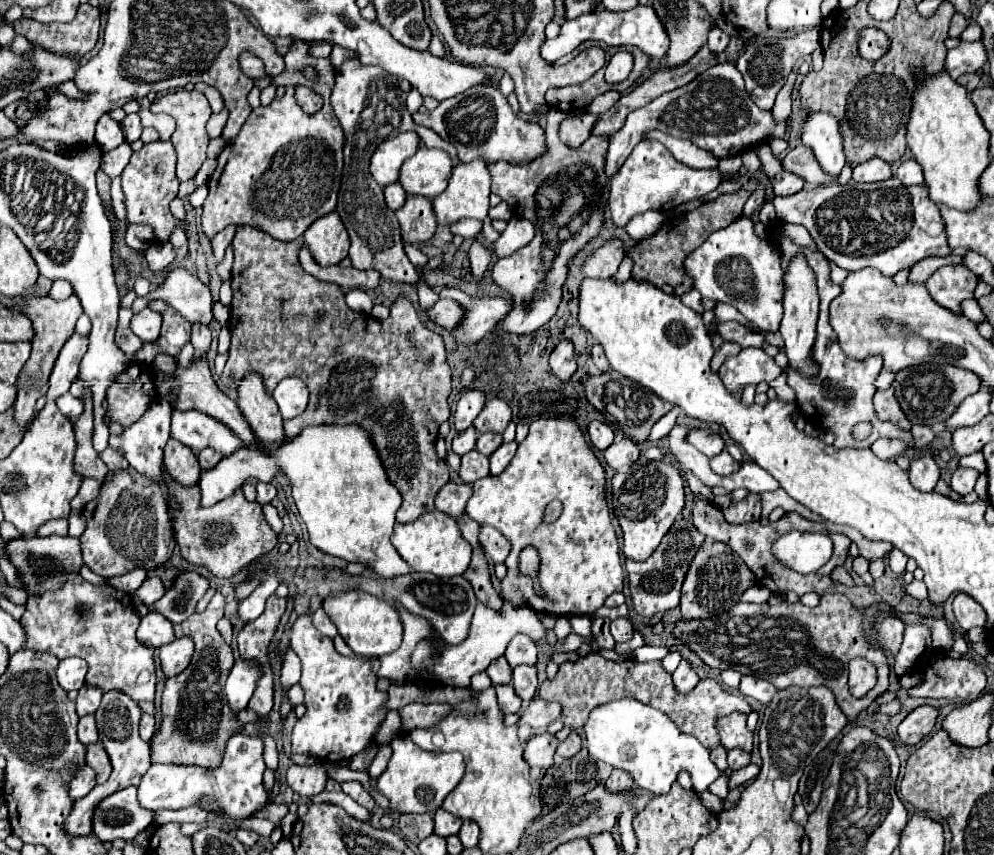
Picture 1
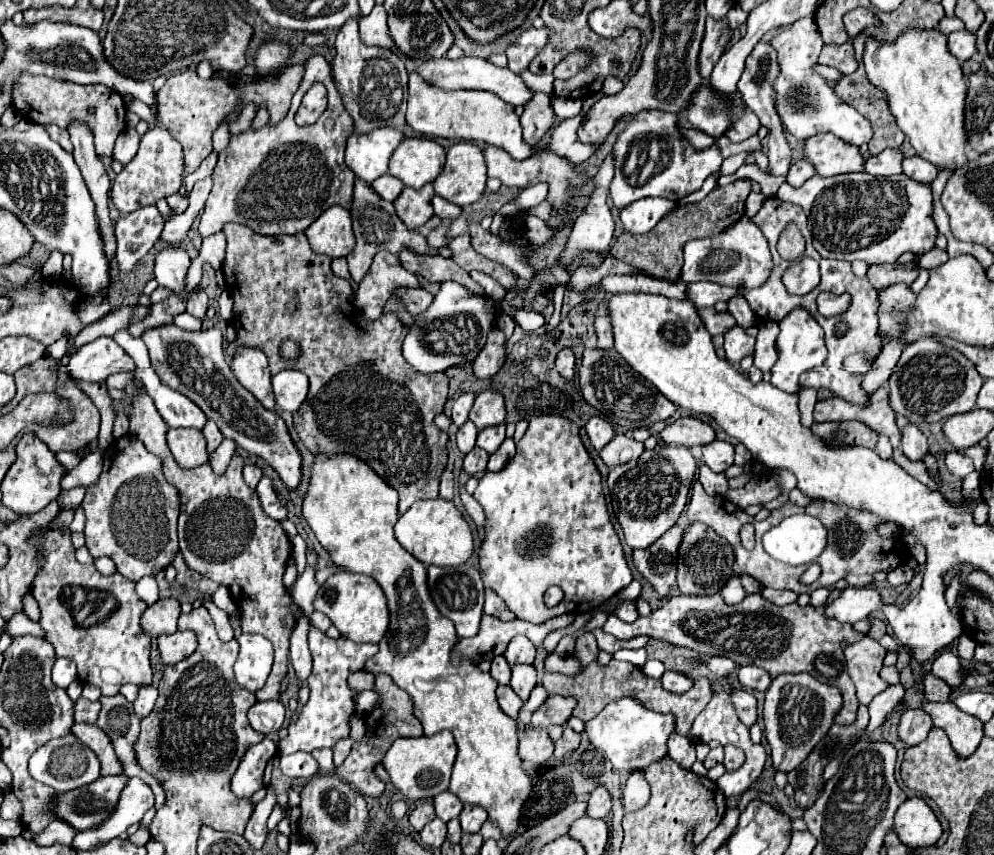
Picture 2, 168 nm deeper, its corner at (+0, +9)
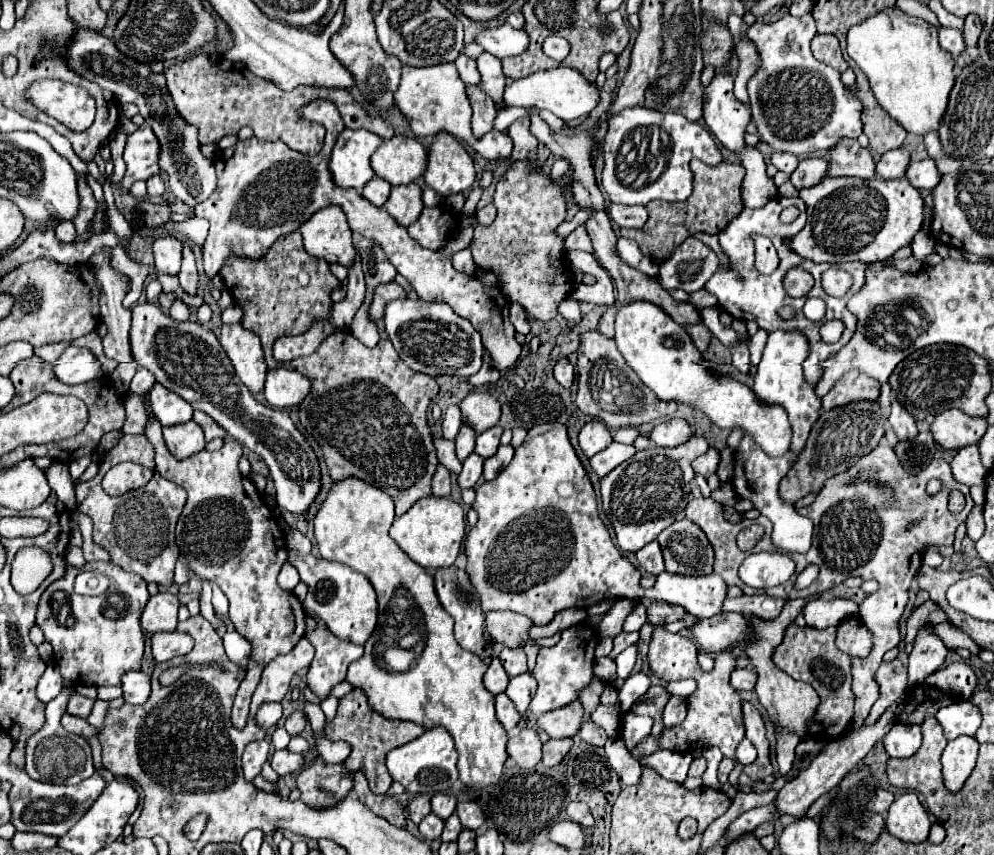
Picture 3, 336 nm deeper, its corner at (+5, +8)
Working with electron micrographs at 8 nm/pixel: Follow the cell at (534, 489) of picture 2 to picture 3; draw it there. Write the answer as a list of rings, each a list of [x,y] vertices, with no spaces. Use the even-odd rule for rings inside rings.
[[[541,424],[541,426],[535,426],[529,430],[525,442],[515,450],[515,458],[511,460],[511,464],[491,482],[483,482],[481,486],[477,486],[477,500],[473,504],[473,508],[477,510],[479,514],[479,520],[477,524],[469,530],[467,534],[467,540],[465,540],[465,556],[467,556],[467,568],[465,572],[469,574],[469,580],[473,584],[473,588],[477,590],[479,594],[479,600],[481,600],[481,608],[483,612],[491,612],[491,610],[513,610],[513,612],[519,612],[519,614],[525,614],[529,616],[537,626],[545,626],[549,624],[555,614],[559,614],[561,610],[565,610],[565,606],[569,608],[589,608],[601,600],[609,600],[609,598],[645,598],[649,596],[651,600],[677,600],[679,598],[679,586],[681,586],[681,602],[669,602],[669,604],[679,604],[683,606],[689,614],[693,616],[699,616],[699,618],[711,618],[715,614],[719,614],[721,606],[723,606],[723,600],[727,598],[727,586],[721,578],[717,578],[717,574],[707,574],[707,576],[677,576],[677,574],[669,574],[669,572],[663,572],[667,576],[659,576],[657,584],[653,588],[643,588],[641,586],[641,572],[625,558],[621,556],[621,552],[615,548],[615,544],[611,542],[611,536],[605,528],[605,524],[599,520],[597,516],[597,500],[595,500],[595,492],[593,492],[593,486],[591,486],[591,480],[585,472],[585,468],[581,466],[569,438],[567,438],[567,430],[563,424]],[[661,580],[667,580],[667,582],[661,582]],[[681,582],[681,584],[679,584]],[[661,584],[667,584],[667,590],[659,588]]]

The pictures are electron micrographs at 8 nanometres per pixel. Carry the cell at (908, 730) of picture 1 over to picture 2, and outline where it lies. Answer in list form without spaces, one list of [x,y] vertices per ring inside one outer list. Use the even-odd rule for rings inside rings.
[[[906,709],[900,717],[898,735],[908,745],[918,745],[922,739],[926,739],[930,729],[932,729],[932,721],[924,709]]]

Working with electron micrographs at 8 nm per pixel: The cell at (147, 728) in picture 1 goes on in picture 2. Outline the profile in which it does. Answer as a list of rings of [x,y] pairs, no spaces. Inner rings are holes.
[[[140,687],[138,699],[134,701],[134,711],[138,713],[140,719],[148,717],[150,711],[154,709],[154,701],[158,697],[158,689],[156,687]]]

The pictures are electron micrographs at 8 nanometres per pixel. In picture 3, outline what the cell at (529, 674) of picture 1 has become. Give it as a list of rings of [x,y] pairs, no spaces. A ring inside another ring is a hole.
[[[525,672],[525,674],[519,674],[519,676],[511,678],[511,682],[509,682],[505,694],[511,698],[511,702],[515,704],[517,712],[519,712],[519,714],[525,714],[525,710],[527,710],[531,698],[533,698],[533,694],[535,694],[535,690],[537,690],[535,678],[533,678],[529,672]]]

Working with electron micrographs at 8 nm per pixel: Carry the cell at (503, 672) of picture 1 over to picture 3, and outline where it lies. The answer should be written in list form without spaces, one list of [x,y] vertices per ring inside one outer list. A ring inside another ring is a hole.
[[[493,658],[493,660],[491,660],[491,664],[489,664],[489,668],[487,668],[485,676],[483,676],[483,682],[485,682],[485,688],[487,688],[493,696],[505,692],[507,684],[509,684],[509,676],[507,676],[507,672],[503,670],[503,664],[501,664],[499,658]]]

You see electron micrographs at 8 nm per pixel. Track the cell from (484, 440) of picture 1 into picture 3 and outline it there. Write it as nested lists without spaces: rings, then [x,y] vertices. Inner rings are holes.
[[[493,426],[485,432],[481,432],[477,436],[477,444],[475,444],[475,454],[479,454],[481,458],[489,458],[497,452],[499,448],[499,438],[503,434],[503,428],[501,426]]]

